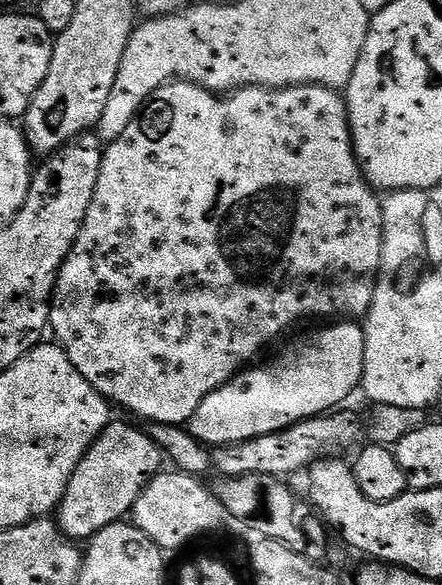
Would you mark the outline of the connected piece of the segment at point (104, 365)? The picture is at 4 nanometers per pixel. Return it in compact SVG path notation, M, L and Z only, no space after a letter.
M171 82L163 88L158 88L150 95L149 100L128 122L128 130L120 134L111 144L105 145L100 166L100 182L96 182L96 194L92 194L92 206L88 206L88 214L84 218L84 226L80 226L80 234L62 264L58 280L54 284L54 294L50 306L49 331L54 332L53 339L68 354L72 366L80 370L80 374L91 386L111 405L119 404L127 408L134 416L146 420L150 424L181 424L189 425L192 414L196 414L196 406L208 398L220 386L224 386L233 376L237 376L243 368L253 365L258 356L273 340L278 340L293 324L301 320L314 320L317 316L326 318L362 318L372 306L372 298L378 281L380 270L380 254L382 253L382 200L379 193L370 187L362 174L362 167L354 157L354 142L350 138L350 123L346 113L346 101L341 91L332 88L322 88L318 84L301 84L295 88L235 88L232 94L223 98L219 93L209 92L198 84Z

